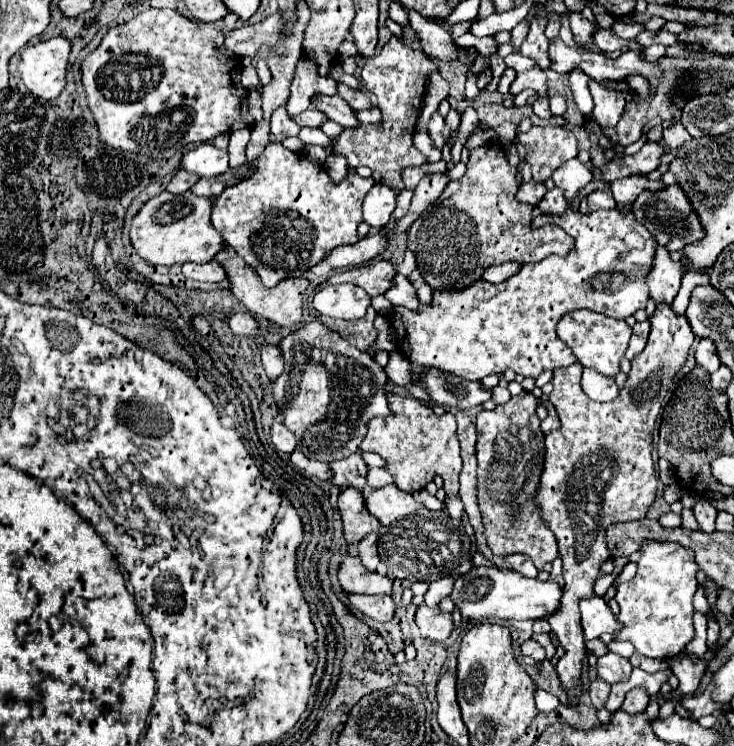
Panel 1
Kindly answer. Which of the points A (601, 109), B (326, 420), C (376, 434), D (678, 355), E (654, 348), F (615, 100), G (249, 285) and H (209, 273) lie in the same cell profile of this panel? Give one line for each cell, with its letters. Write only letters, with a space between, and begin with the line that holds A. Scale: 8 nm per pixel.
A F
B
C
D E
G
H

